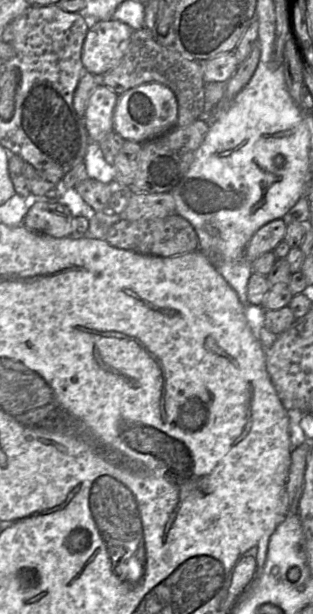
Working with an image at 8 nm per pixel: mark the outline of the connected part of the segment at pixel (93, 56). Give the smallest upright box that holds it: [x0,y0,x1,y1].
[82,19,133,75]

